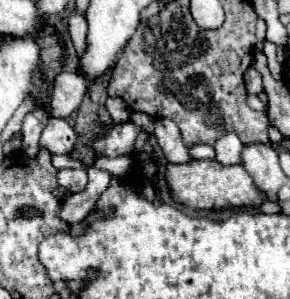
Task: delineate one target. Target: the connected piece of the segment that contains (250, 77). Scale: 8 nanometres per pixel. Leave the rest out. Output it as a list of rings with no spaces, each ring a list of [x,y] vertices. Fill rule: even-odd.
[[[250,67],[250,69],[244,73],[244,83],[246,83],[248,93],[260,95],[260,93],[264,91],[264,87],[262,87],[262,77],[260,77],[260,73],[258,73],[254,67]]]

